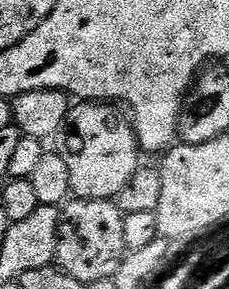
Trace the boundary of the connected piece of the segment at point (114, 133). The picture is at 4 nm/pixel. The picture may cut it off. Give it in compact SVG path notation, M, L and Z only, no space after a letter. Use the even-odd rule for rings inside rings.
M82 100L71 105L64 133L60 138L61 142L60 153L64 164L68 164L68 172L72 179L70 193L74 198L117 199L118 193L124 188L124 184L128 184L128 180L132 180L132 176L140 169L138 134L134 131L131 115L121 105L93 100Z

